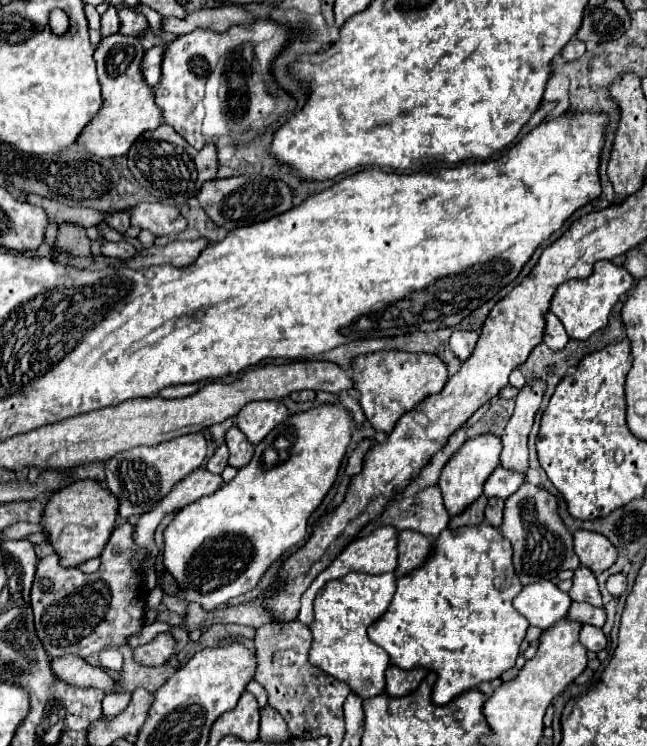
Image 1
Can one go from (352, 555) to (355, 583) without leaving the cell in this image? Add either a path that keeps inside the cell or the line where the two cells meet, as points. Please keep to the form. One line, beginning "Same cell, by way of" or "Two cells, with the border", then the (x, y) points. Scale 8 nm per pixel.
Two cells, with the border (310, 627), (314, 622), (315, 598), (327, 582), (343, 578), (343, 576), (351, 572), (372, 575), (394, 572)

